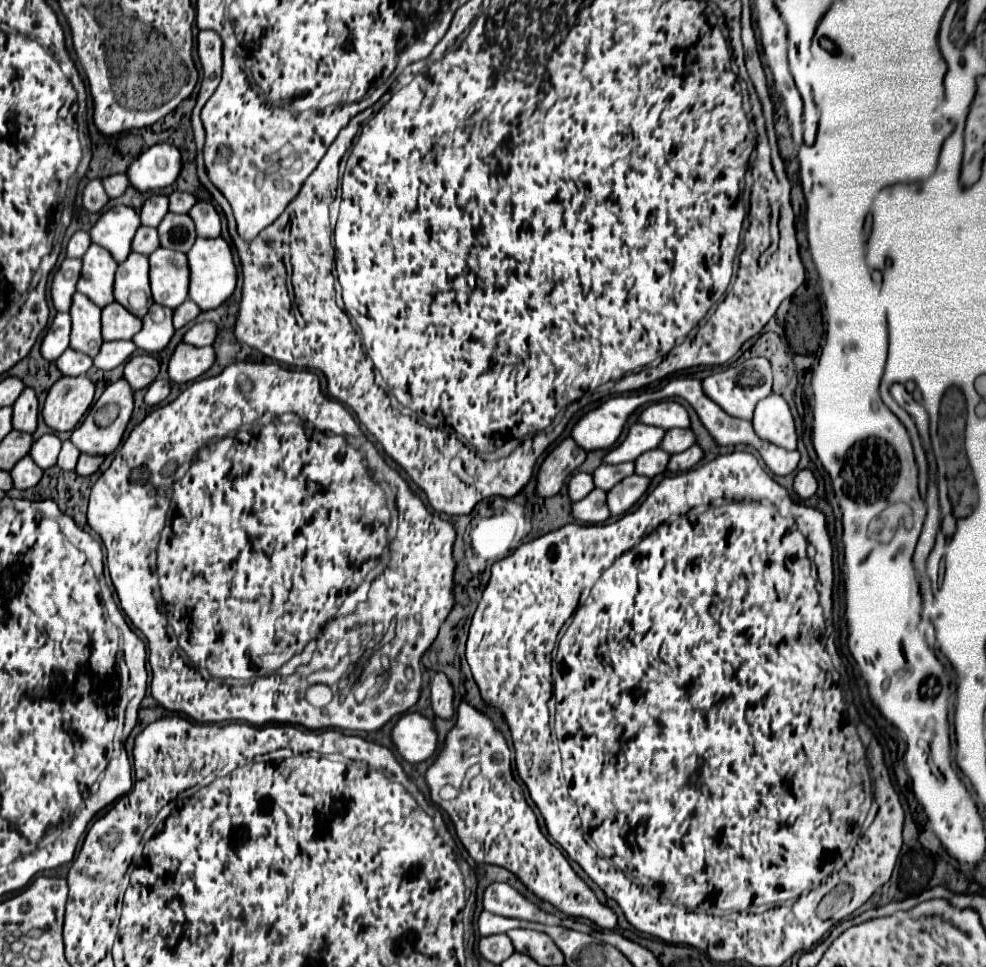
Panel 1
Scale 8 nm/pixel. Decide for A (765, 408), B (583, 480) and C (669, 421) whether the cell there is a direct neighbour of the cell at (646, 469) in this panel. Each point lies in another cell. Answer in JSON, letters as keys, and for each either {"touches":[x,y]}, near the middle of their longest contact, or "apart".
{"A":"apart","B":"apart","C":"apart"}

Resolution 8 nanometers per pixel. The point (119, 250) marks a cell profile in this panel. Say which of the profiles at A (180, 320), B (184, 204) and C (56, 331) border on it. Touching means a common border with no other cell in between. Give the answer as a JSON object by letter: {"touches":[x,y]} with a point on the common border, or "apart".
{"A":"apart","B":"apart","C":"apart"}

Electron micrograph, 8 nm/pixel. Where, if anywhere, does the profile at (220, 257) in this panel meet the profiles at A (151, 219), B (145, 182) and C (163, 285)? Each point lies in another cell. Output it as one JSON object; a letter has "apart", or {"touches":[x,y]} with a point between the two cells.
{"A":"apart","B":"apart","C":{"touches":[190,274]}}

